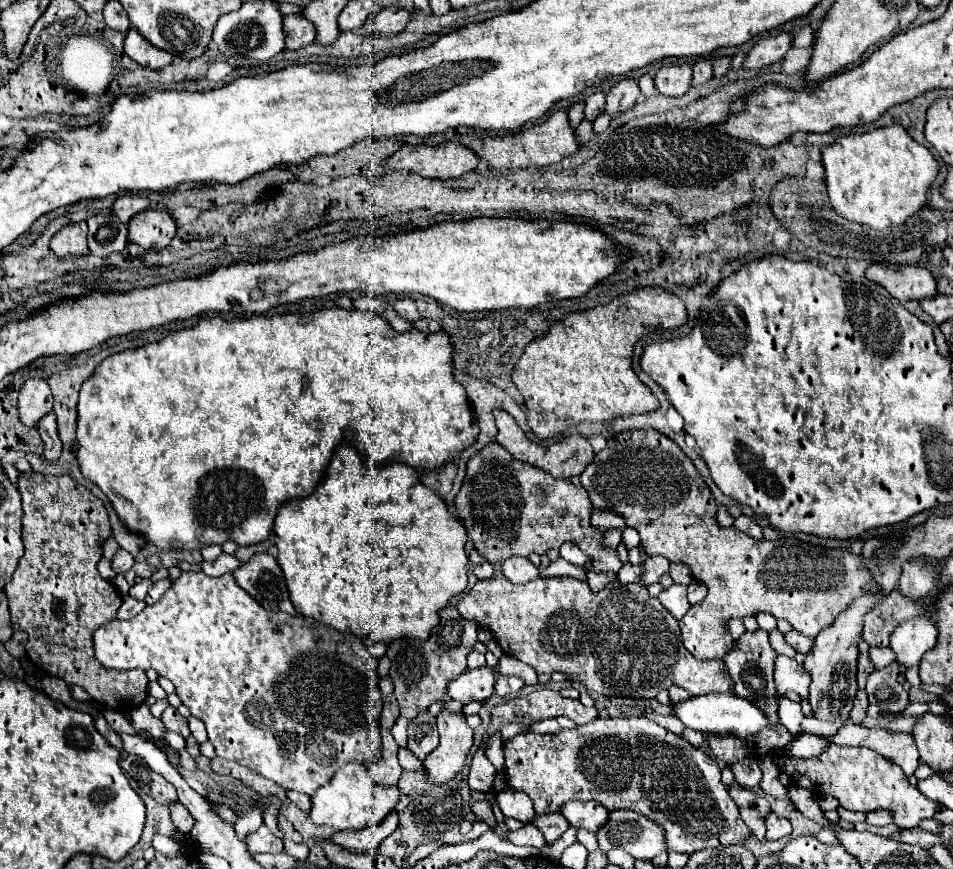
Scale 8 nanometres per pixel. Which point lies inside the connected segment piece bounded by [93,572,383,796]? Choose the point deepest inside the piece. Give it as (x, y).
(290, 698)

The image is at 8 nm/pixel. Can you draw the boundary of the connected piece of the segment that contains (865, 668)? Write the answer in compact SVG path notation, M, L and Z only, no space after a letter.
M859 654L859 660L857 662L859 662L857 664L857 686L859 688L865 688L865 678L873 670L873 664L871 664L871 660L869 660L867 654Z

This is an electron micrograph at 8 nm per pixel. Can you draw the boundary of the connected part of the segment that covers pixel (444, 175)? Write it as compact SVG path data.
M449 140L437 146L407 144L387 160L387 166L391 170L411 170L425 178L447 180L475 170L479 162L481 158L473 150Z

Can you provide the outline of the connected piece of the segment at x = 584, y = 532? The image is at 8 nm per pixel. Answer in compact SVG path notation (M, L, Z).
M499 442L487 444L481 452L477 452L475 456L469 458L467 474L465 474L459 494L455 498L455 506L457 506L457 514L459 514L459 520L463 522L463 526L467 524L467 534L471 534L477 552L491 564L497 564L509 556L527 556L531 552L543 554L551 548L559 548L563 542L569 540L569 542L577 544L591 558L593 570L617 572L621 568L619 554L603 544L605 532L591 524L593 504L591 504L585 488L577 482L557 480L535 466L519 462Z

